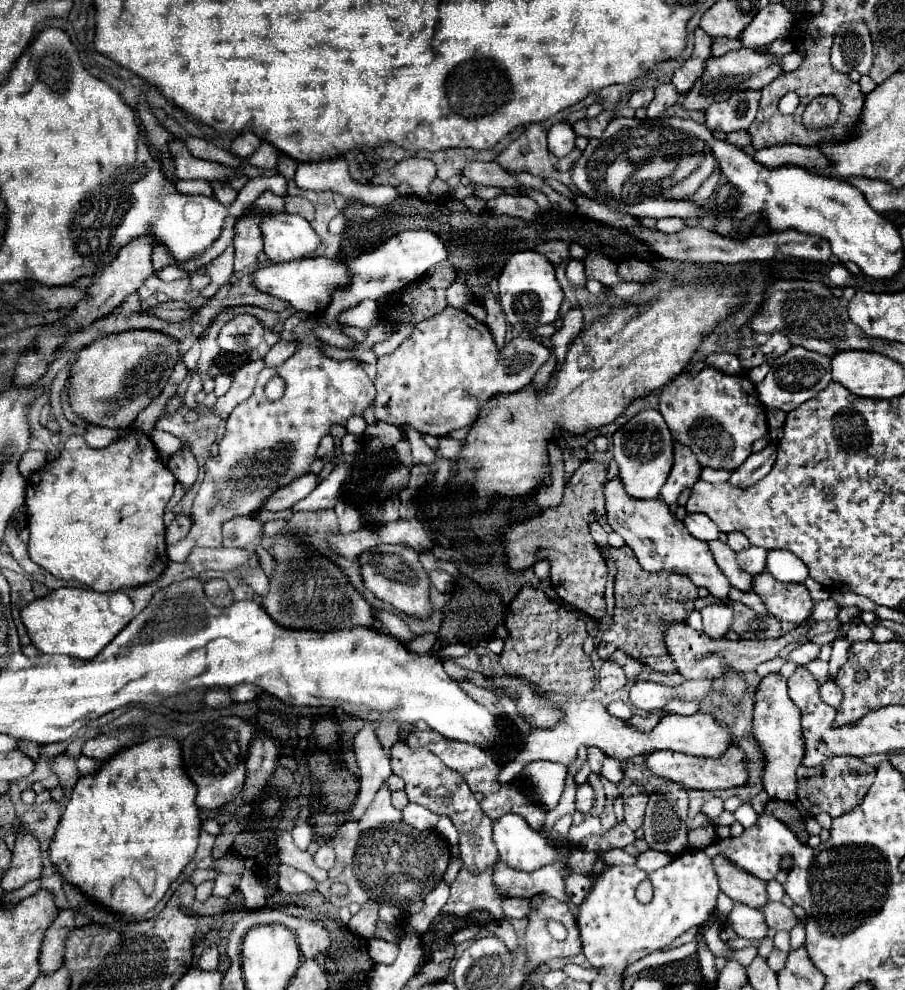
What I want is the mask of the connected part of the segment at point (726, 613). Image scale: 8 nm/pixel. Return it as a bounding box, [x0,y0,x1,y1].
[700,604,732,640]

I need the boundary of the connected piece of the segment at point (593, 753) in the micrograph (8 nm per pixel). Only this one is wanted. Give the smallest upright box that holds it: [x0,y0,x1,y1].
[586,748,604,774]

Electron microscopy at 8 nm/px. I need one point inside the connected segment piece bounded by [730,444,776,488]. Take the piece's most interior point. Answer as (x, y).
(757, 465)

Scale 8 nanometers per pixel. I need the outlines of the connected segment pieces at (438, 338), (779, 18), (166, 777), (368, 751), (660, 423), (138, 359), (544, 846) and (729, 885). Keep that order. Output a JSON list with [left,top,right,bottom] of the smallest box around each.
[[374,308,550,436],[740,4,796,48],[50,736,200,916],[352,724,392,820],[612,410,672,498],[70,330,180,428],[494,814,564,872],[714,856,768,908]]

